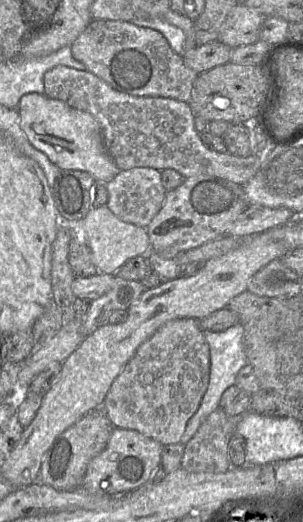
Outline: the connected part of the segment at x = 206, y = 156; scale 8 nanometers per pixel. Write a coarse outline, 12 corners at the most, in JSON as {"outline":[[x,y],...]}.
{"outline":[[59,65],[44,95],[90,113],[120,170],[244,185],[261,155],[204,145],[186,102]]}

